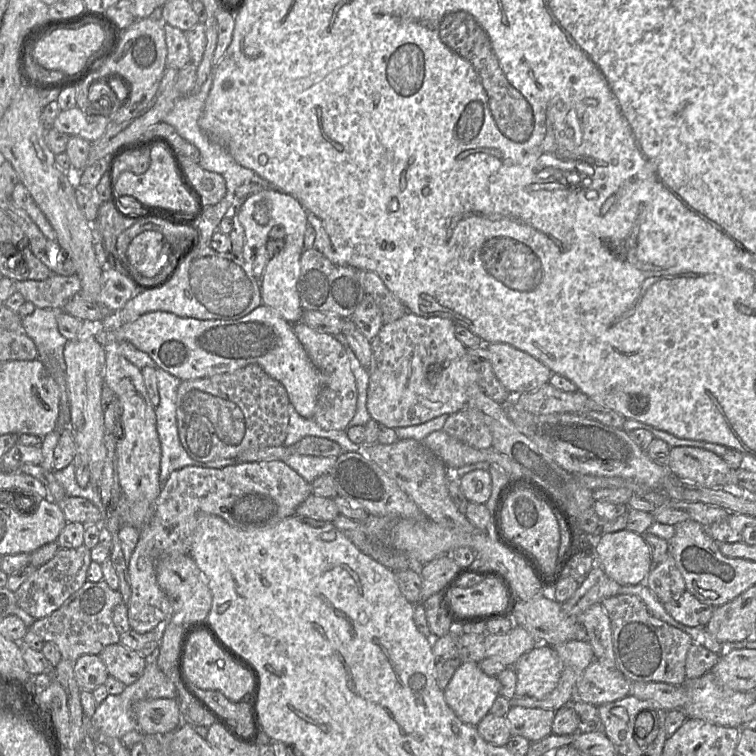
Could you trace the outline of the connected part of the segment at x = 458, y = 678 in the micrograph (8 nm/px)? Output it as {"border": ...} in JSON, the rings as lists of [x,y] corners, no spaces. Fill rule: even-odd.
{"border":[[[467,661],[456,669],[444,698],[460,721],[476,726],[489,713],[500,687],[499,680],[485,674],[477,662]]]}

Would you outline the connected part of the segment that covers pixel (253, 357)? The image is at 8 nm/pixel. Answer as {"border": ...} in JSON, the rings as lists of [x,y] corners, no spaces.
{"border":[[[261,304],[257,308],[255,308],[253,311],[251,311],[249,314],[238,318],[238,319],[228,319],[228,320],[221,320],[221,319],[211,319],[211,320],[199,320],[196,318],[189,318],[189,317],[179,317],[173,313],[165,312],[165,311],[152,311],[147,312],[143,315],[141,315],[139,318],[137,318],[133,322],[123,323],[118,328],[103,328],[101,331],[101,339],[102,344],[104,347],[104,340],[107,341],[116,341],[116,342],[122,342],[122,341],[128,341],[131,344],[133,344],[137,349],[147,353],[155,362],[155,364],[162,368],[163,370],[169,372],[173,376],[176,376],[177,378],[181,380],[191,380],[191,379],[197,379],[197,378],[203,378],[203,377],[209,377],[216,374],[222,374],[222,373],[228,373],[233,372],[239,368],[242,368],[248,364],[257,364],[259,365],[270,377],[280,382],[283,387],[286,389],[286,392],[288,394],[288,398],[290,400],[290,403],[294,406],[295,410],[299,415],[301,415],[304,418],[312,419],[316,403],[317,403],[317,397],[320,392],[320,389],[322,388],[322,385],[324,383],[324,377],[323,374],[314,366],[314,364],[311,362],[310,358],[308,357],[305,349],[303,348],[302,344],[298,340],[297,336],[295,335],[293,331],[293,325],[289,322],[287,322],[284,318],[281,317],[281,315],[275,311],[274,309],[270,308],[269,306]]]}

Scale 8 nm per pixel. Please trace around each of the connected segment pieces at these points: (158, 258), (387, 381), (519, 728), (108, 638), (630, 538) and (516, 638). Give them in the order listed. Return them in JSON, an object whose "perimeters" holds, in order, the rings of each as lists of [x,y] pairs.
{"perimeters":[[[[146,230],[131,240],[126,255],[141,275],[154,277],[168,262],[169,244],[160,232]]],[[[407,312],[400,319],[382,326],[371,339],[367,410],[372,420],[395,429],[425,423],[443,414],[451,415],[468,407],[468,389],[477,384],[477,374],[464,346],[454,333],[455,323],[448,318],[420,317]]],[[[511,707],[505,716],[512,736],[522,736],[530,742],[552,734],[555,711],[542,708]]],[[[104,580],[99,582],[86,581],[59,609],[49,616],[36,620],[29,626],[29,631],[39,635],[45,642],[53,642],[60,650],[63,659],[75,663],[82,655],[99,655],[106,646],[120,642],[120,633],[115,628],[112,614],[114,608],[122,602],[121,593],[111,589]]],[[[627,529],[595,540],[593,567],[596,565],[621,586],[644,583],[654,566],[643,536]]],[[[514,626],[503,635],[485,634],[486,658],[497,658],[506,667],[514,663],[526,652],[540,643],[524,628]]]]}

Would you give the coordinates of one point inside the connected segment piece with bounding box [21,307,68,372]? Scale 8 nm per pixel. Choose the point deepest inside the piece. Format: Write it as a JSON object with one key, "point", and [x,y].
{"point":[41,326]}

